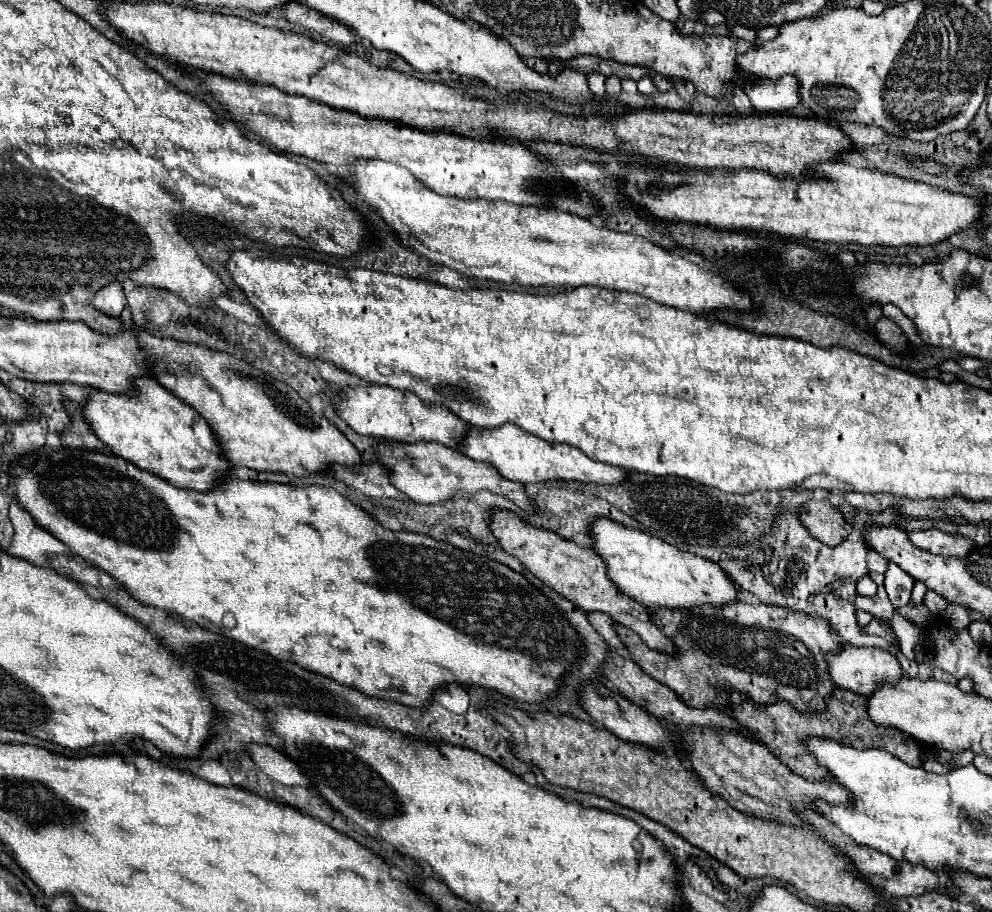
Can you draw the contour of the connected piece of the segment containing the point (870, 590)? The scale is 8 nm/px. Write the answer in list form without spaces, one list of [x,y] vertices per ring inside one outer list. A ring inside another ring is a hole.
[[[866,575],[858,581],[857,592],[859,595],[872,597],[876,594],[876,584]]]

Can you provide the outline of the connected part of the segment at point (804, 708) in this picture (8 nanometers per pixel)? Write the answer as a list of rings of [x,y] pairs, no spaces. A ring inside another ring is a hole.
[[[736,602],[724,608],[656,608],[652,620],[674,640],[680,658],[656,652],[640,640],[628,642],[628,646],[646,674],[674,690],[692,708],[723,709],[730,692],[736,690],[760,704],[772,704],[778,696],[778,700],[786,700],[800,712],[822,712],[826,710],[824,698],[836,688],[824,658],[842,650],[844,642],[838,640],[826,618],[782,606]]]

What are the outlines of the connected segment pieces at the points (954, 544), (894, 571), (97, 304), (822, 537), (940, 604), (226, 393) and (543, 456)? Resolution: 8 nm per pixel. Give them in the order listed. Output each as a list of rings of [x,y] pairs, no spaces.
[[[938,528],[908,532],[908,538],[914,546],[920,546],[922,550],[928,550],[932,554],[942,554],[942,556],[966,556],[974,548],[968,536],[946,534]]]
[[[888,564],[884,588],[886,588],[888,598],[890,598],[890,602],[892,602],[894,608],[902,608],[902,606],[908,604],[912,588],[914,588],[914,582],[916,580],[910,574],[906,574],[904,570],[900,570],[900,566]]]
[[[112,282],[104,288],[100,288],[96,292],[96,296],[92,298],[92,306],[106,316],[118,318],[122,314],[122,310],[126,308],[126,296],[122,292],[120,282]]]
[[[810,500],[800,520],[810,530],[810,534],[826,546],[838,546],[848,536],[844,528],[844,514],[840,512],[840,508],[834,508],[828,500]]]
[[[928,589],[923,600],[923,604],[933,615],[938,615],[946,609],[948,602],[938,593]]]
[[[142,328],[138,338],[148,354],[156,358],[158,382],[202,414],[216,432],[224,456],[234,466],[302,478],[328,472],[332,464],[354,466],[362,462],[360,452],[334,424],[314,414],[292,388],[254,366],[224,352],[152,336]]]
[[[504,424],[494,430],[470,430],[460,446],[462,454],[468,458],[488,462],[496,466],[496,470],[520,484],[534,484],[534,482],[548,482],[548,480],[576,480],[576,482],[594,482],[594,484],[622,484],[626,480],[626,470],[616,466],[604,466],[604,462],[592,462],[582,450],[566,444],[546,442],[532,434],[526,434],[518,426]]]

